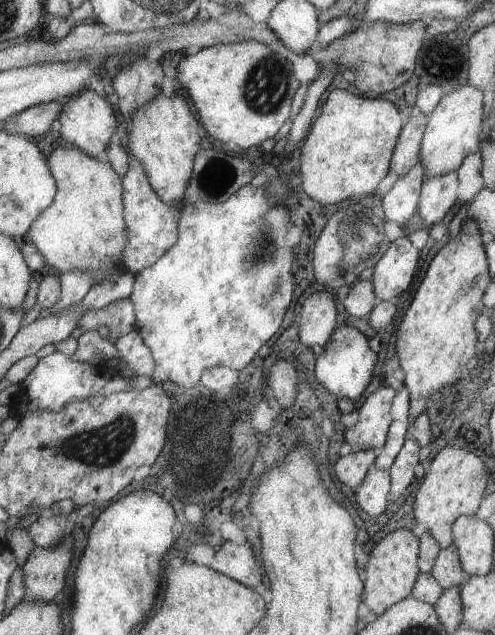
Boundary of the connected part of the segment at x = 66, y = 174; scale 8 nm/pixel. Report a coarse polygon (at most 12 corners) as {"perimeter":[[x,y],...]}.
{"perimeter":[[50,150],[58,196],[28,232],[60,276],[124,274],[124,178]]}

